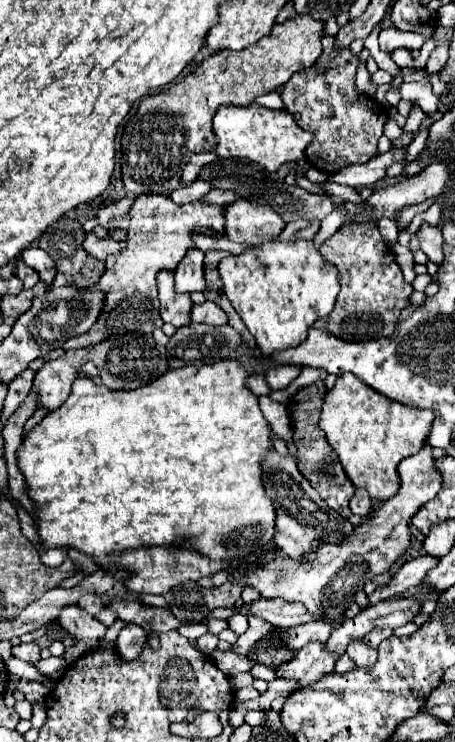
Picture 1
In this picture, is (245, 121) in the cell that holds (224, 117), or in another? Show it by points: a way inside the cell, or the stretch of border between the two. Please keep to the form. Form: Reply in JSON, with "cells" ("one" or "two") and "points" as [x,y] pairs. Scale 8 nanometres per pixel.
{"cells":"one","points":[[232,122]]}

